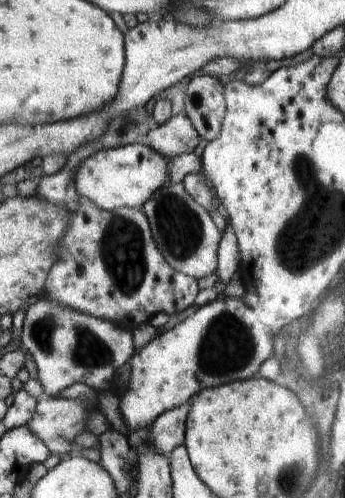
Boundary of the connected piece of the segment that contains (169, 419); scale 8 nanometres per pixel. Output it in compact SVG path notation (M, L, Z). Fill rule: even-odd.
M191 396L181 406L175 406L171 410L159 414L151 424L149 442L151 442L151 446L155 446L155 450L159 450L167 457L170 456L170 452L173 452L175 446L179 446L184 441L185 422L193 397Z

